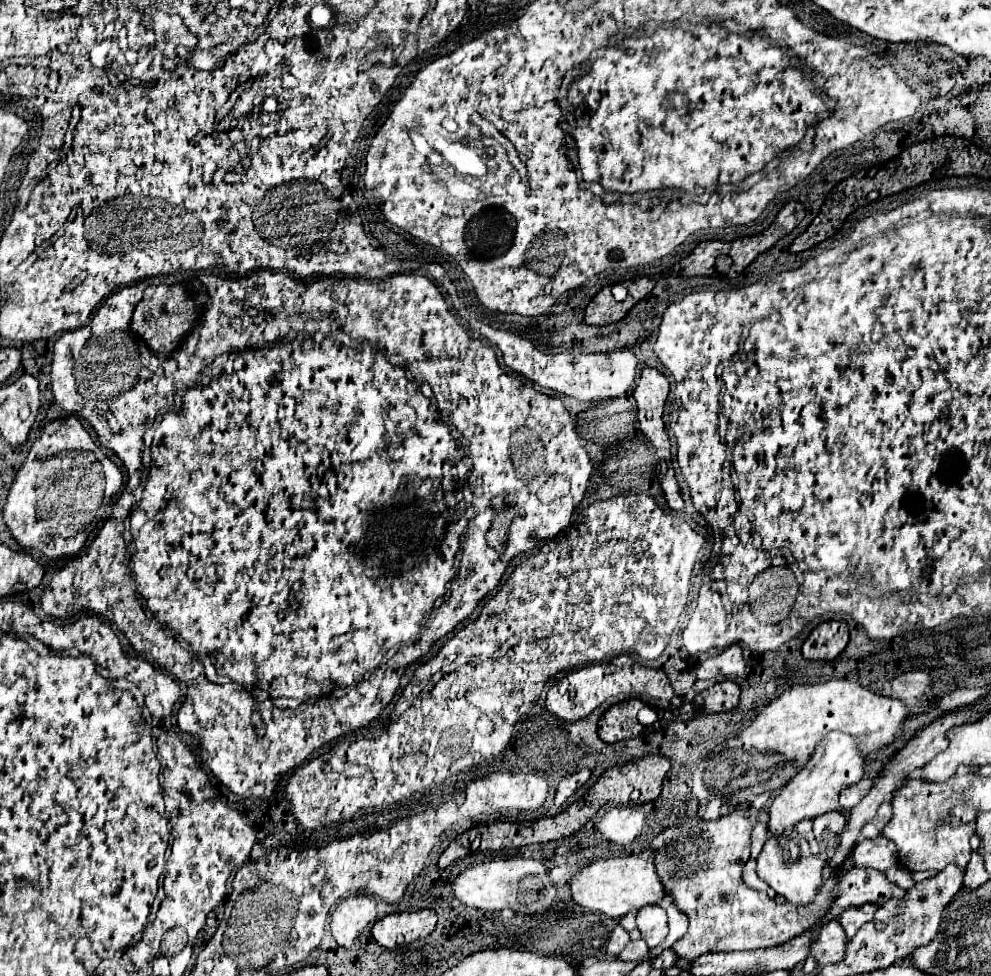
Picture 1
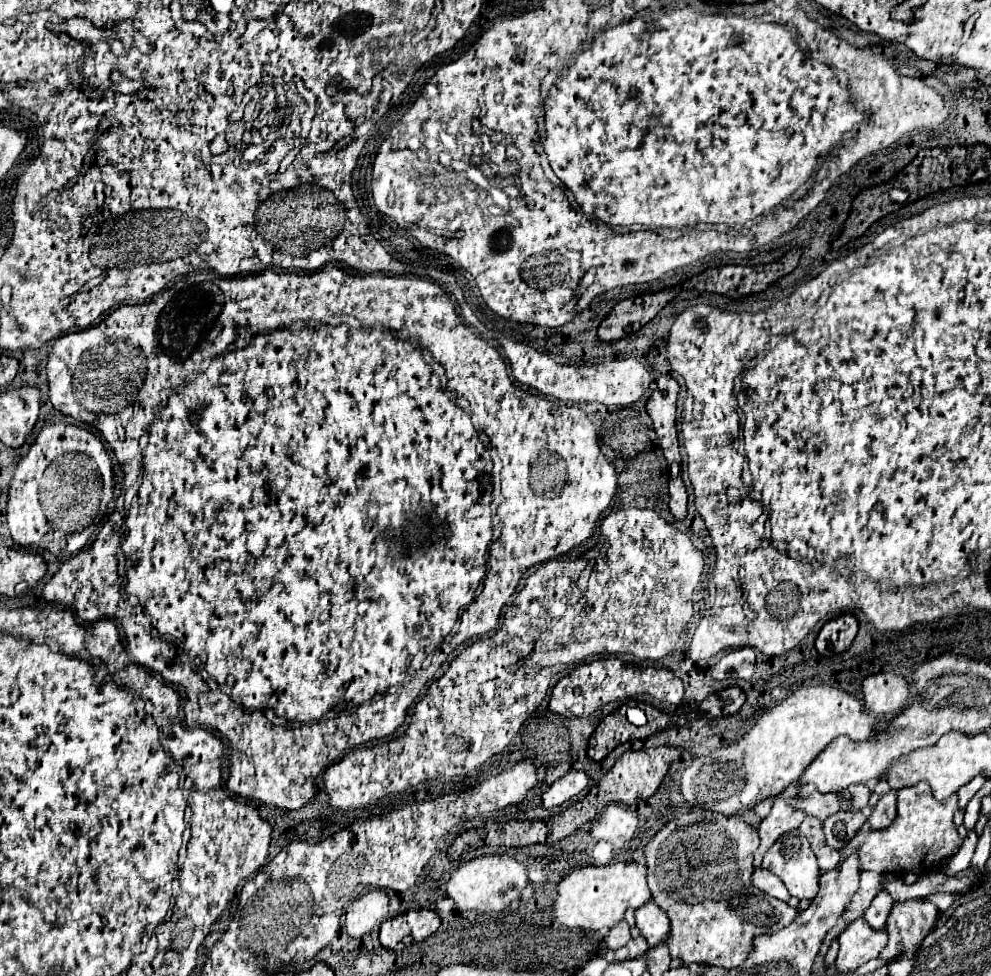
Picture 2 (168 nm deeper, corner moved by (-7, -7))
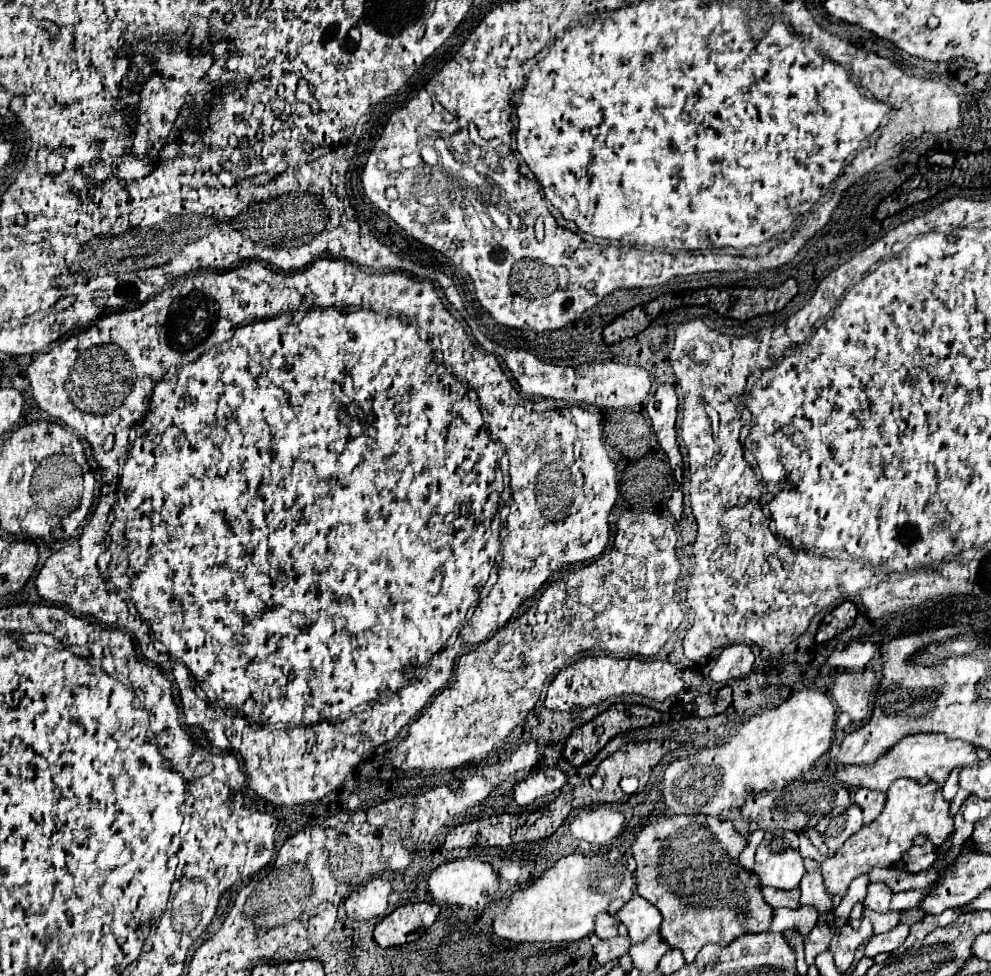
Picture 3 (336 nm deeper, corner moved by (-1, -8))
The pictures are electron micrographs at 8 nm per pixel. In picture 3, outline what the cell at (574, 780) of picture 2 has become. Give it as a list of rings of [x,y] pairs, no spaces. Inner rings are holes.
[[[558,768],[540,770],[540,772],[530,774],[528,778],[520,780],[518,784],[514,784],[512,796],[514,796],[518,806],[528,806],[542,796],[550,796],[550,794],[562,790],[562,786],[566,782],[568,782],[568,776]]]

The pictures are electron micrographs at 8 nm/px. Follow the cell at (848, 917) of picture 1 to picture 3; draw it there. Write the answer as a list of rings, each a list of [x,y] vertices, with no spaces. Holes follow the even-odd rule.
[[[872,882],[868,886],[868,894],[866,894],[866,908],[874,910],[874,912],[888,912],[888,904],[892,900],[892,890],[884,884],[884,882]]]

